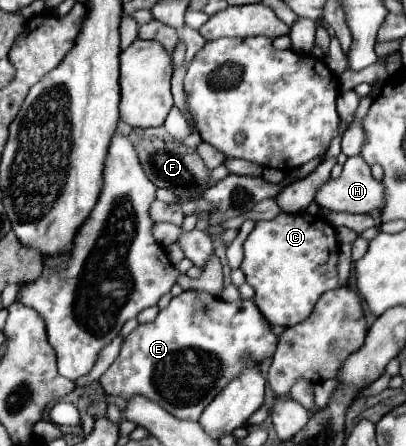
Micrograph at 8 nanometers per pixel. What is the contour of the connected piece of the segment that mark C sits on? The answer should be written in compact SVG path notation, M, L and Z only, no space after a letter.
M280 212L272 220L262 220L256 222L256 228L250 232L250 236L244 242L244 262L242 262L242 272L246 274L246 282L254 288L254 302L260 308L262 316L272 324L272 326L294 326L302 320L306 320L316 304L316 300L328 292L338 288L338 272L336 272L336 262L338 262L338 252L340 244L336 238L334 226L330 226L324 216L316 218L308 212L300 214L286 214Z

